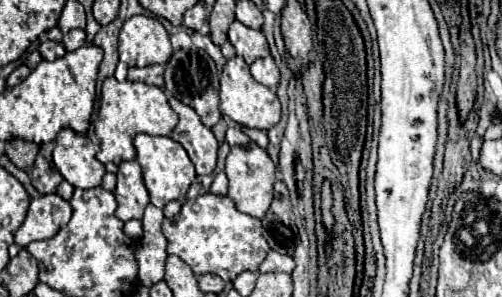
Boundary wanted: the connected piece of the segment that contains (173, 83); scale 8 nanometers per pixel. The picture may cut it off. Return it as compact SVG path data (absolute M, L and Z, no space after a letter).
M175 51L171 59L165 65L165 89L173 97L177 97L181 103L193 107L201 121L207 127L213 127L219 119L219 73L215 67L215 61L207 55L207 51Z

